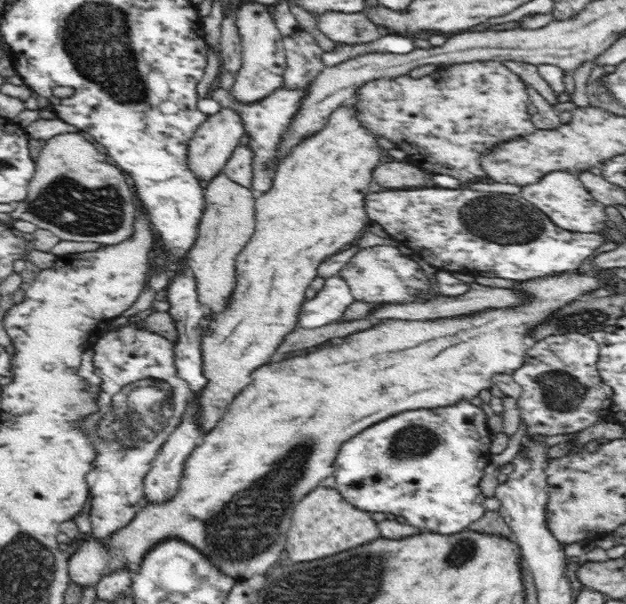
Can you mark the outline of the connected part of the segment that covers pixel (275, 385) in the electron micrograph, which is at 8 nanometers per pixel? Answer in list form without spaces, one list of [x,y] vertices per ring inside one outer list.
[[[569,272],[551,278],[527,280],[517,286],[517,290],[527,290],[531,302],[519,308],[489,310],[475,316],[427,322],[383,320],[371,330],[343,338],[341,344],[257,368],[251,374],[253,382],[239,396],[235,396],[215,428],[202,436],[202,443],[185,460],[179,490],[175,496],[167,502],[143,503],[143,509],[133,520],[114,532],[109,539],[99,541],[91,537],[85,540],[68,558],[70,581],[82,588],[96,587],[97,582],[109,572],[117,572],[125,566],[134,572],[143,556],[155,544],[169,538],[177,538],[191,544],[193,548],[199,548],[207,560],[215,562],[221,572],[236,580],[246,580],[253,574],[267,574],[267,570],[273,568],[285,550],[285,538],[293,514],[289,508],[293,508],[313,488],[319,488],[327,476],[331,476],[331,466],[343,442],[373,426],[375,422],[381,422],[399,412],[451,406],[458,403],[457,400],[471,400],[483,388],[491,388],[493,374],[505,374],[521,368],[527,348],[523,340],[527,338],[529,330],[537,326],[537,322],[545,320],[569,302],[585,299],[585,295],[593,292],[597,286],[597,278]]]

